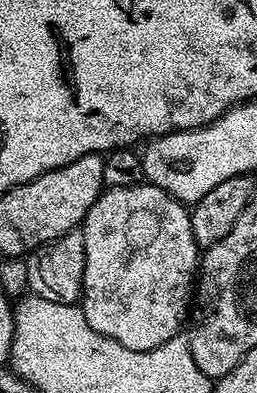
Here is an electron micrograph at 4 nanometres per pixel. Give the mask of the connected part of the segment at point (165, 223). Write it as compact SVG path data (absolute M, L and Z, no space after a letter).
M141 183L134 187L105 188L100 198L93 203L90 211L82 222L82 232L86 243L86 267L84 268L84 291L82 294L82 308L86 315L86 323L98 331L98 335L114 339L122 343L122 347L130 347L130 351L150 351L162 343L166 343L171 337L181 332L180 320L185 320L190 309L190 298L194 293L194 278L198 273L198 246L192 235L190 227L190 213L181 202L176 201L166 191L162 191L156 185Z

